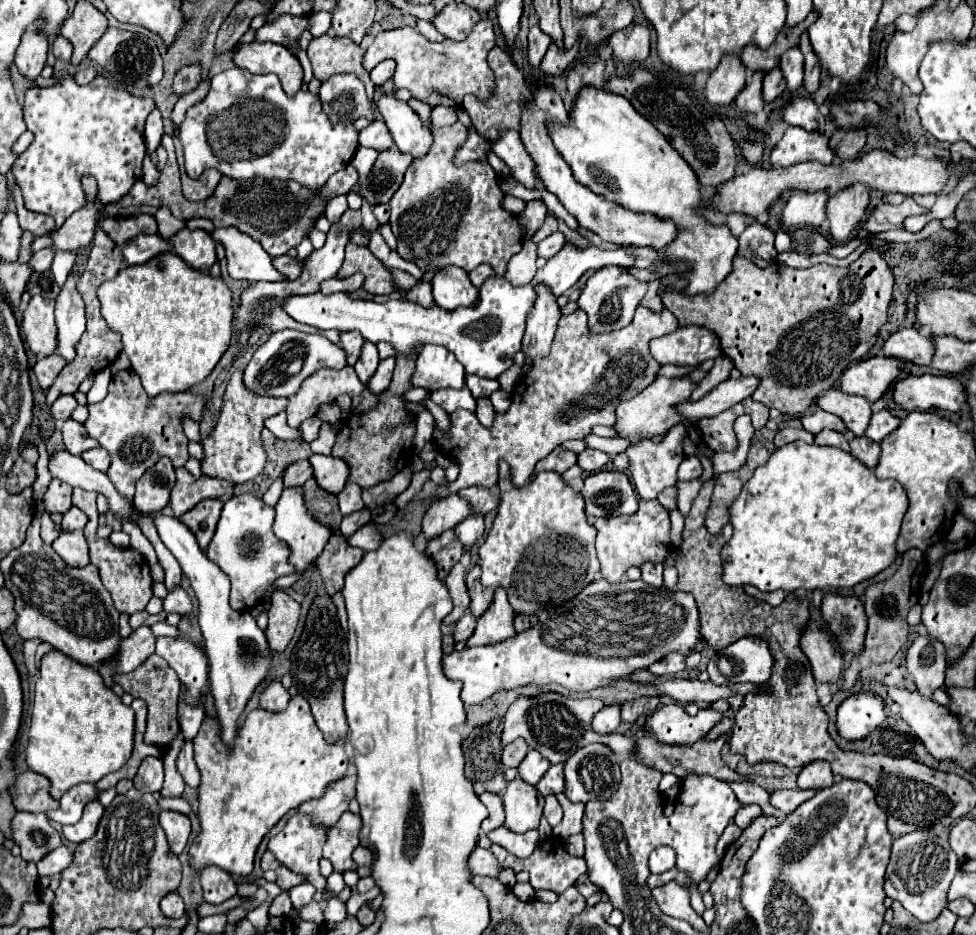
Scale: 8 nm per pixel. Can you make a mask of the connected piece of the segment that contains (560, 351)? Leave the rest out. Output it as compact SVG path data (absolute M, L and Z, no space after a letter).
M646 306L636 308L634 320L626 328L608 334L592 334L586 324L586 314L580 308L568 316L562 314L550 354L534 360L532 370L516 384L510 408L504 414L496 414L492 428L482 426L466 410L450 414L448 432L434 426L432 444L460 464L460 474L446 492L458 492L474 484L494 488L498 484L498 460L502 456L510 464L512 484L524 486L534 474L536 462L556 446L566 440L586 438L594 426L614 426L616 406L634 398L656 380L660 364L648 350L650 340L670 334L676 328L678 320L672 312L652 312Z

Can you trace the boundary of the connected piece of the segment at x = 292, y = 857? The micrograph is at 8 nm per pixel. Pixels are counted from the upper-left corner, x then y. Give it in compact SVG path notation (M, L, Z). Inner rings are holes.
M294 814L286 826L268 840L268 850L284 864L288 866L292 872L296 874L302 874L306 876L306 880L316 888L316 894L314 894L314 900L316 902L326 902L332 898L332 892L324 890L326 888L326 878L320 876L320 870L318 870L318 860L322 858L322 846L326 842L326 830L328 828L322 828L322 826L310 826L310 820L302 814Z

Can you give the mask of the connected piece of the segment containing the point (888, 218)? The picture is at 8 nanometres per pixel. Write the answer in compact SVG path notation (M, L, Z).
M904 198L902 204L898 206L890 206L890 204L878 204L872 214L862 222L862 228L866 232L886 232L886 230L894 230L894 228L902 228L904 218L914 216L914 214L924 214L926 208L918 206L914 202L914 198Z

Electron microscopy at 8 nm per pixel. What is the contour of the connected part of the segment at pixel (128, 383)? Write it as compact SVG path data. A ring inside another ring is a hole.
M128 368L112 376L108 396L102 402L98 402L96 406L88 404L88 418L84 426L88 434L110 452L112 464L106 472L110 482L116 486L116 490L120 490L120 494L132 500L136 480L148 468L152 468L162 456L168 456L176 468L186 464L190 456L188 456L188 438L184 436L182 430L182 418L188 416L194 422L200 422L202 410L204 396L192 392L160 394L156 398L150 398L144 392L136 372Z

